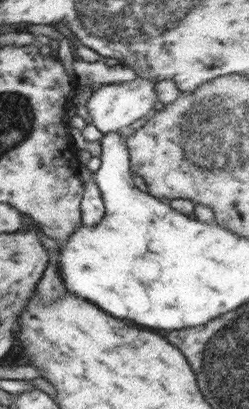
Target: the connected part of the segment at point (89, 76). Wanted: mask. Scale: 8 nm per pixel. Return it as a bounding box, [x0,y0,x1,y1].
[73,59,138,85]

